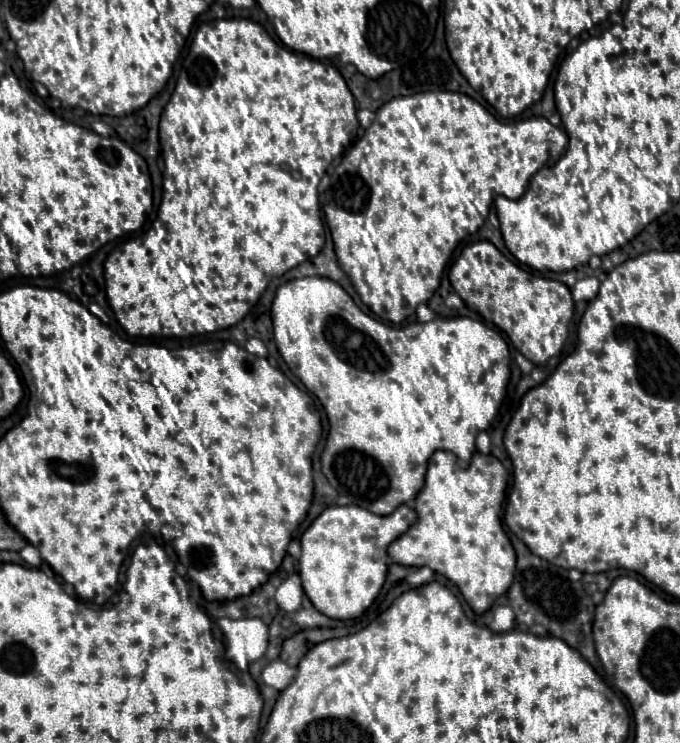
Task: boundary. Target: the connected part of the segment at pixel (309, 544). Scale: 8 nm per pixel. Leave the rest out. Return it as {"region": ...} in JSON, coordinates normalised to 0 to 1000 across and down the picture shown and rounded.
{"region":[[[525,680],[481,682],[443,720],[440,777],[449,801],[475,828],[490,833],[528,830],[557,801],[569,771],[569,731],[610,704],[610,688],[587,680],[572,693],[551,693]]]}

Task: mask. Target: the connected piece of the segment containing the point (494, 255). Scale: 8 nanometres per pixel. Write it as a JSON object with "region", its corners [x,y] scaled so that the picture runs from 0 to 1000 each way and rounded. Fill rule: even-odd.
{"region":[[[719,324],[687,327],[660,359],[660,378],[690,416],[743,445],[757,470],[787,491],[825,475],[843,427],[843,402],[831,381],[784,370],[749,351]]]}

